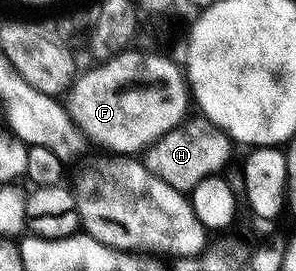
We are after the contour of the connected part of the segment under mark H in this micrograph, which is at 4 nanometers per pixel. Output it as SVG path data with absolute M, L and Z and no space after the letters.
M191 117L146 148L145 165L161 181L165 181L165 185L173 185L173 189L190 193L202 179L222 172L222 167L231 159L231 147L232 140L222 129L202 117Z

